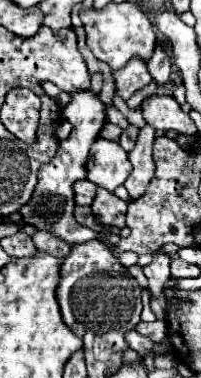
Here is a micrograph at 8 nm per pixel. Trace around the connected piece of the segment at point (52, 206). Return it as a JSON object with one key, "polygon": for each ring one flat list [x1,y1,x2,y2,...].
{"polygon":[[85,90,85,92,73,94,67,108,63,108,63,114,73,126,71,136,67,140,59,142,59,148,57,148,57,154,53,156,53,160,49,164,41,166,39,176,37,176,37,186,33,190,33,198,25,206,21,206,19,214,21,214,23,224,31,224,37,230,47,230,53,236,57,236,59,240,73,246,73,244,81,244,81,242,97,238,95,230,77,224,77,220,73,216,73,210,75,210,73,184,87,178,85,166,89,160,89,146,97,140,97,136,105,124,105,106,95,94]]}

